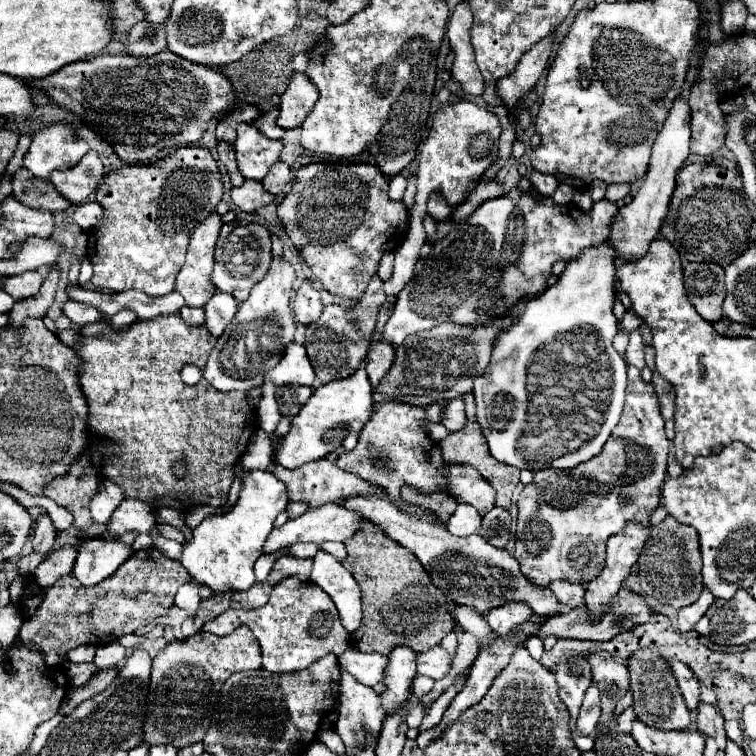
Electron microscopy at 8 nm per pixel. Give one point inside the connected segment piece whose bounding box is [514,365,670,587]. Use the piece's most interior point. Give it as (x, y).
(565, 518)

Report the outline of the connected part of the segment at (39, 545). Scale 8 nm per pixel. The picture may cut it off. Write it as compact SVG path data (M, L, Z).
M42 513L36 519L36 527L34 527L34 535L32 535L32 547L36 553L52 553L54 543L56 543L56 529L54 529L50 517L46 513Z

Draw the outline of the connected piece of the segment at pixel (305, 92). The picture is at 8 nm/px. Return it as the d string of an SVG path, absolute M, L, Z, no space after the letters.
M294 73L286 91L280 97L280 115L276 125L282 129L296 129L316 103L316 87L308 83L304 73Z

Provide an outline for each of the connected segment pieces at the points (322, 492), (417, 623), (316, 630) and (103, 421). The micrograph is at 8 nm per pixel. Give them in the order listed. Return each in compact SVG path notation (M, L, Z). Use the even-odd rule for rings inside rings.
M318 459L318 461L312 461L310 465L304 465L304 467L298 467L294 471L288 471L280 465L274 463L274 475L286 483L288 487L288 499L290 501L306 501L310 507L320 507L324 503L330 503L330 501L336 501L336 499L344 499L348 495L374 495L374 493L380 493L378 487L372 487L370 483L364 483L360 479L356 479L356 475L352 473L346 473L346 471L340 471L334 463L330 463L328 459Z
M362 521L356 535L346 539L344 545L348 555L342 565L358 581L362 593L362 625L354 631L358 651L392 651L398 645L406 645L422 653L438 645L454 629L454 621L446 611L446 597L432 587L428 573L412 551L400 547L394 539L386 539L368 521Z
M288 577L278 585L274 585L270 601L264 607L226 609L216 619L204 623L202 631L222 635L222 625L224 629L236 629L240 625L248 625L262 647L262 667L272 673L302 671L310 667L316 659L328 653L340 657L350 647L348 631L342 627L332 599L314 583L300 581L296 577Z
M178 313L160 315L152 321L134 321L122 331L108 327L106 319L84 325L80 329L80 341L72 349L82 359L78 383L90 409L88 427L92 429L92 435L104 441L104 445L100 445L100 449L104 449L104 473L118 473L118 477L112 481L124 489L128 499L140 499L144 503L148 501L152 509L174 507L178 511L200 503L210 507L224 505L234 481L232 467L246 447L244 439L232 439L226 433L254 433L258 417L246 403L244 391L220 393L204 381L194 387L182 383L182 367L192 363L198 369L204 369L214 343L216 339L204 331L204 325L190 327ZM178 459L186 463L186 479L176 479L172 475L172 463Z

